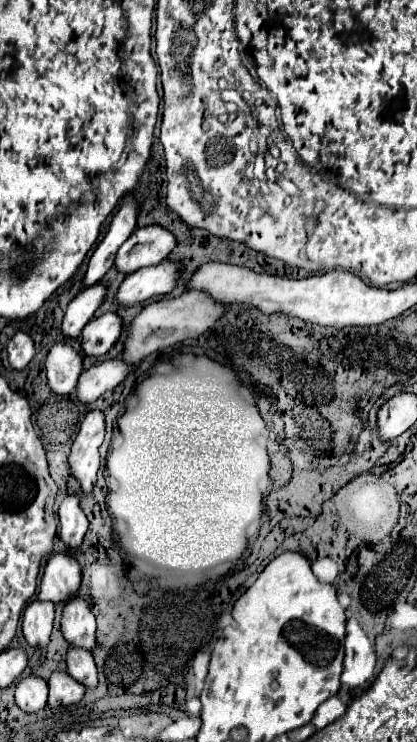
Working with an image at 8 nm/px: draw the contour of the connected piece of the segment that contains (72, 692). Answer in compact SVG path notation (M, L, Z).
M53 673L49 679L49 705L51 707L69 707L75 705L83 699L85 687L77 681L73 681L73 677L69 677L69 673Z

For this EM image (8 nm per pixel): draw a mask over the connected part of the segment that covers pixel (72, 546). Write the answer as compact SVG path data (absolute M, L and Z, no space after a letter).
M75 495L65 497L63 503L59 505L57 515L59 515L59 523L61 523L59 537L69 551L75 551L77 547L81 547L83 537L89 527L89 521L79 507L79 499Z

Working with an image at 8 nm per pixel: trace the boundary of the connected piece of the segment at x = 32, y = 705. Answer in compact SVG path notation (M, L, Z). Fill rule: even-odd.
M25 677L15 691L15 703L25 713L37 713L47 705L47 683L39 677Z

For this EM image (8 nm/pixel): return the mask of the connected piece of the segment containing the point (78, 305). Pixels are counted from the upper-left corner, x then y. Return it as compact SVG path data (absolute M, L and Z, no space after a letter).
M93 285L89 289L83 289L67 307L61 331L67 339L77 339L81 335L83 325L93 317L97 307L101 305L107 289L103 285Z

